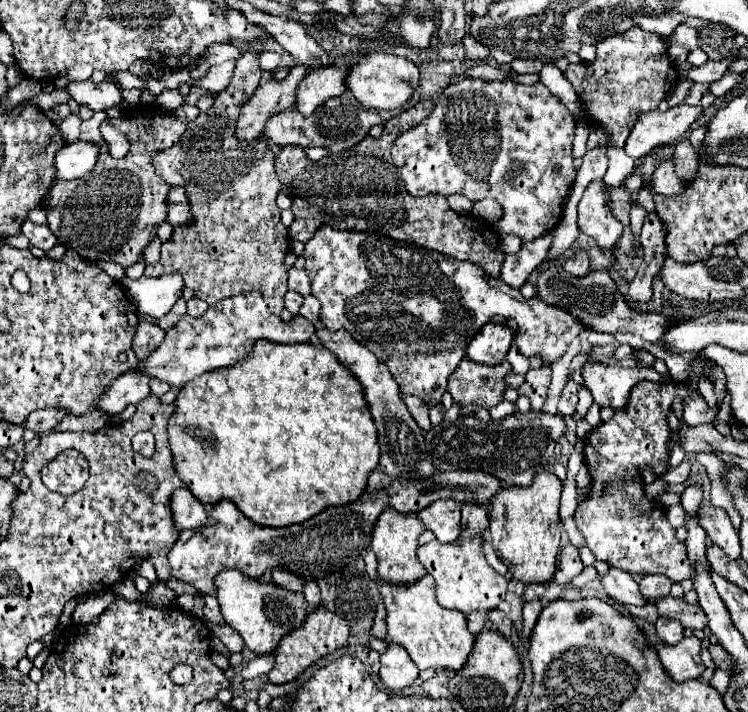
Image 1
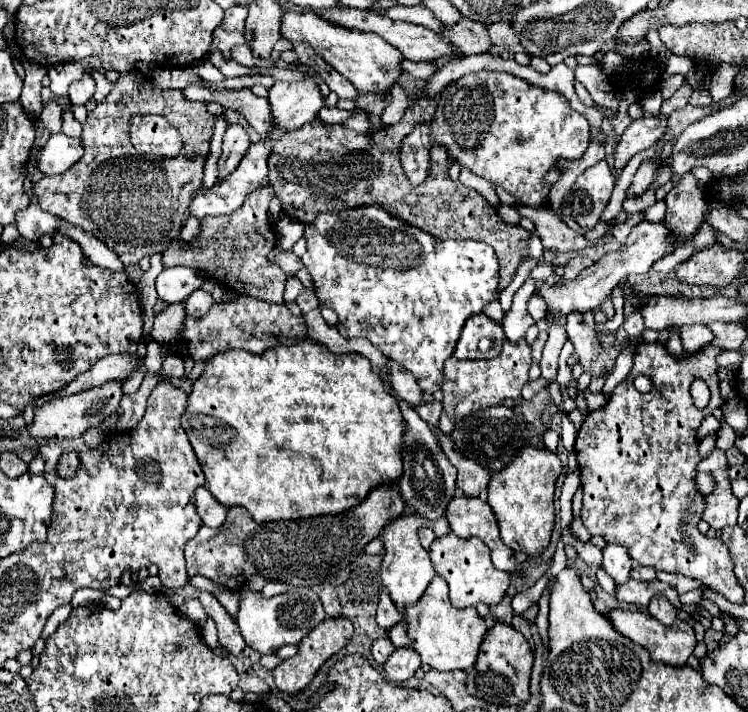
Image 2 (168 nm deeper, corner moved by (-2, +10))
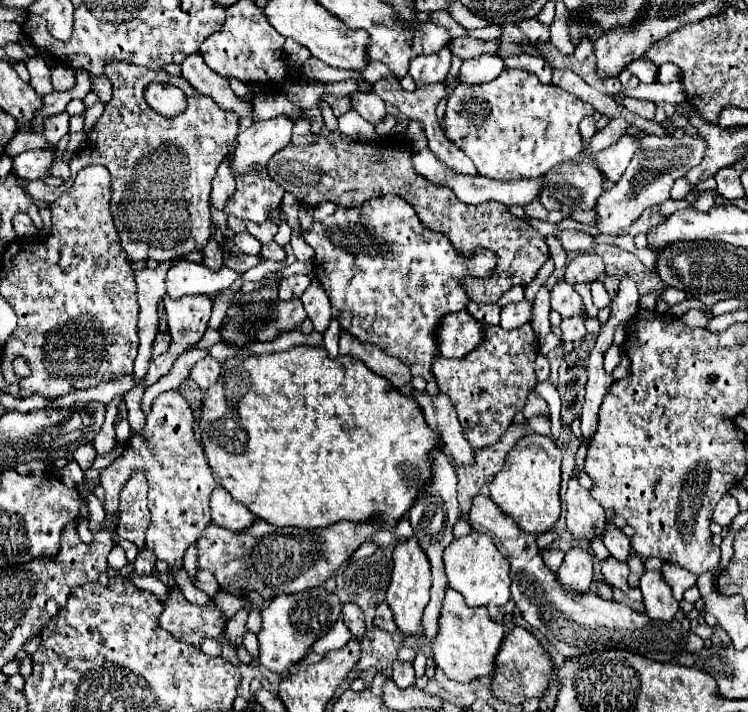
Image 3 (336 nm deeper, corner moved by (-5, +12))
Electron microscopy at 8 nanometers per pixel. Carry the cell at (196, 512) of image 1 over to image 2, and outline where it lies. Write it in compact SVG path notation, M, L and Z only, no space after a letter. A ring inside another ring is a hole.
M206 488L196 490L196 506L198 506L198 514L206 526L218 528L224 524L228 508L218 504L218 500L210 494L210 490L206 490Z

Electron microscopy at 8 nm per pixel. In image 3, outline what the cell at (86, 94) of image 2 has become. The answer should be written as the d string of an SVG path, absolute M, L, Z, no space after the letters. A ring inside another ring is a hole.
M57 66L51 70L51 80L53 80L55 90L69 92L75 86L75 70L65 68L65 66Z

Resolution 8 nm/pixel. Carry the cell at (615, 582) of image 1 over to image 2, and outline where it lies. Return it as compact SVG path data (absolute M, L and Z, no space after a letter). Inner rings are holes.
M608 544L604 548L604 560L602 566L606 568L606 572L614 578L614 582L626 582L630 578L630 570L632 570L632 558L630 554L626 554L624 546L616 546L616 544Z

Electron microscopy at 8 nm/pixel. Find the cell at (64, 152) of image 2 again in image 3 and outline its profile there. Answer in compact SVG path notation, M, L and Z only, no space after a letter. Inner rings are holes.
M27 150L13 158L13 172L25 180L45 182L51 176L51 166L55 162L55 150Z

